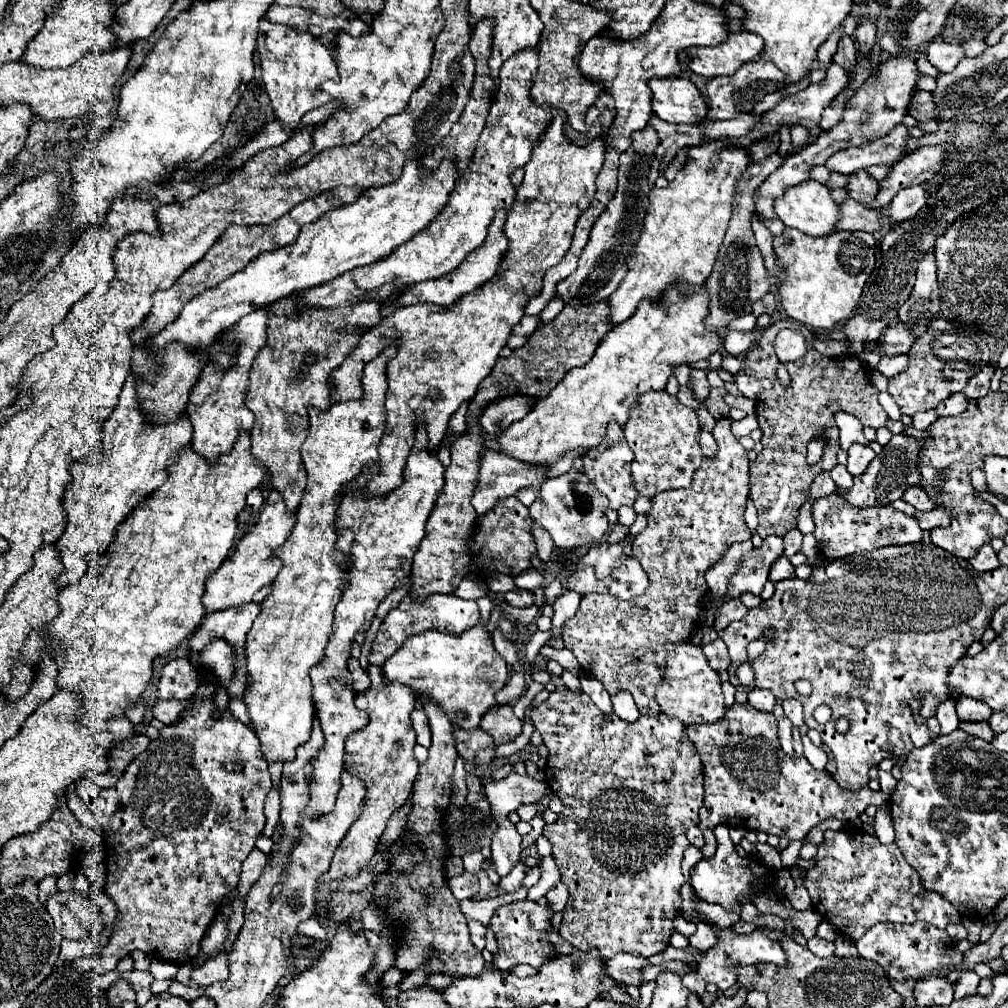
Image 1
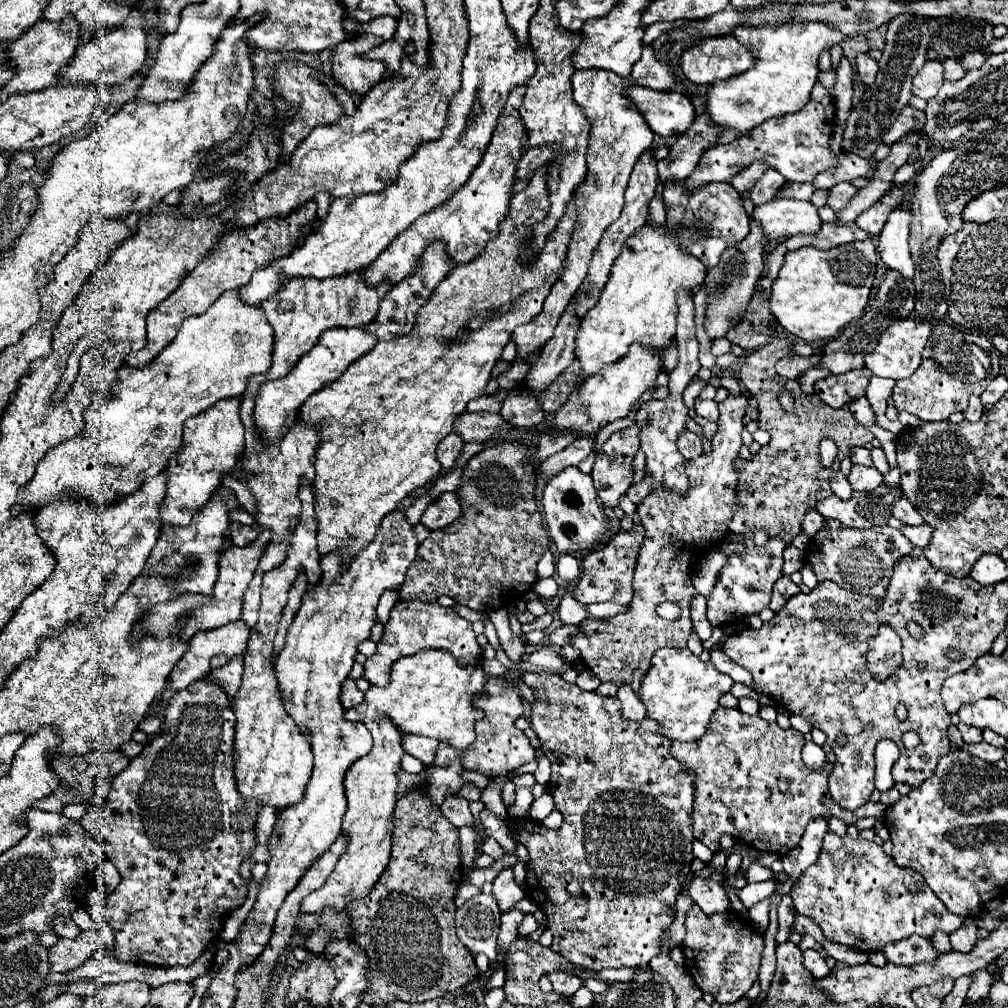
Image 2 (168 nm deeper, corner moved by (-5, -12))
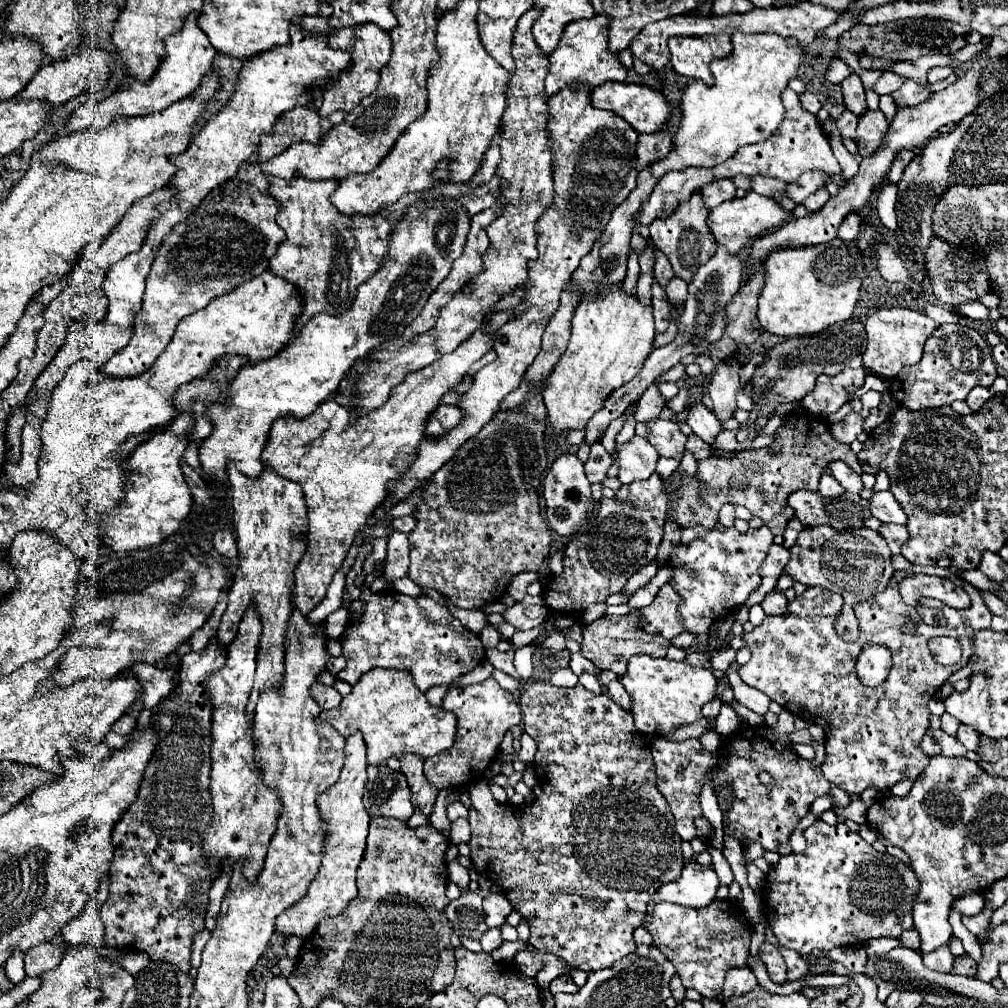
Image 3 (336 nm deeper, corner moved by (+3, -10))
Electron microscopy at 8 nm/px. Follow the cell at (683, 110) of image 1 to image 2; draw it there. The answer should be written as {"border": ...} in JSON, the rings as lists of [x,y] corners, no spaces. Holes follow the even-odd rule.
{"border":[[[632,85],[624,95],[636,105],[648,127],[662,137],[682,135],[692,125],[696,113],[690,99],[674,91],[654,91],[648,87]]]}

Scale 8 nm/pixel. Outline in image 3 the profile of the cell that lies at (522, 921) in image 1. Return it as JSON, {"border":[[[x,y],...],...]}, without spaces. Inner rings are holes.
{"border":[[[560,975],[560,977],[556,977],[556,979],[550,983],[548,989],[550,989],[552,995],[556,995],[556,993],[576,993],[576,991],[578,991],[578,987],[576,987],[576,983],[572,981],[570,975]]]}

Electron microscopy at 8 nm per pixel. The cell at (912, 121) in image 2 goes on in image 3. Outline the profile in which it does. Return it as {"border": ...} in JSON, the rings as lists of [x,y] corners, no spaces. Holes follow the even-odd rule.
{"border":[[[880,109],[864,113],[858,123],[858,139],[856,139],[860,155],[862,157],[872,155],[880,147],[886,131],[888,131],[888,119]]]}

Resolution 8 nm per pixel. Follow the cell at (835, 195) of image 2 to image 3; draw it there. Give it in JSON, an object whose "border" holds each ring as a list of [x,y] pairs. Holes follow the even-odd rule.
{"border":[[[820,187],[814,195],[810,195],[808,199],[804,199],[804,207],[808,209],[808,211],[818,211],[818,209],[822,209],[824,205],[826,205],[826,201],[830,199],[830,193],[826,191],[826,187]]]}

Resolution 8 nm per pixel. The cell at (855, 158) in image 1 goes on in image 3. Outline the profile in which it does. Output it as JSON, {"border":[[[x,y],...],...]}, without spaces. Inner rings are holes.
{"border":[[[808,171],[808,173],[800,175],[798,181],[788,185],[788,197],[794,199],[796,203],[802,203],[816,189],[820,189],[828,179],[830,179],[830,175],[824,175],[824,171]]]}

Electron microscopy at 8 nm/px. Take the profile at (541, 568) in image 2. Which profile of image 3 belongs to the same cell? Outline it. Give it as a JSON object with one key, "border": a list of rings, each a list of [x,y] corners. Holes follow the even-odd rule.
{"border":[[[520,573],[518,577],[512,579],[508,587],[508,595],[514,597],[514,601],[520,601],[526,595],[526,587],[534,581],[538,581],[538,573]]]}

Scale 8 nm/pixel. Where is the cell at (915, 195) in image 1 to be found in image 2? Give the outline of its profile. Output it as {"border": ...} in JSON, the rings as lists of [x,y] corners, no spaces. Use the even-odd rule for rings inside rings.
{"border":[[[894,209],[878,237],[878,253],[888,269],[898,271],[902,277],[914,277],[914,263],[908,249],[910,237],[910,209]]]}

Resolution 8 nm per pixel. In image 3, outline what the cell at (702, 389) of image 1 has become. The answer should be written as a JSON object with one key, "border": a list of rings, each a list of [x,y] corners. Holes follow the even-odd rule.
{"border":[[[696,403],[688,409],[688,425],[704,443],[712,443],[714,437],[722,431],[720,421],[704,403]]]}

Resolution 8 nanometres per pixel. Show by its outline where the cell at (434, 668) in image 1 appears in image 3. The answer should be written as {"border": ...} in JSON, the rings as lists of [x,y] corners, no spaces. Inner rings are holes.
{"border":[[[400,669],[368,671],[342,699],[338,709],[322,711],[318,719],[332,723],[344,737],[362,731],[368,747],[368,763],[372,765],[382,765],[388,757],[400,757],[404,751],[432,757],[450,749],[456,741],[456,715],[430,705],[412,675]]]}

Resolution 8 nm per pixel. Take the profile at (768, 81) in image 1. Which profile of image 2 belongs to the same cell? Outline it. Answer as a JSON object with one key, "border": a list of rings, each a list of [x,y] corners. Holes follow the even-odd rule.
{"border":[[[708,113],[700,115],[686,133],[682,133],[670,147],[670,155],[658,161],[658,181],[672,183],[686,179],[696,169],[700,155],[718,139],[720,133],[708,125]]]}

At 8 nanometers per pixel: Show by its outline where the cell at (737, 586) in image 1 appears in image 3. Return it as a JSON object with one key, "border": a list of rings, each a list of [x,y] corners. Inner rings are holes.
{"border":[[[720,523],[702,539],[694,539],[688,545],[674,547],[670,561],[674,563],[674,579],[670,585],[682,595],[680,615],[686,631],[708,633],[716,619],[724,619],[732,609],[746,603],[752,591],[760,587],[760,563],[768,555],[768,547],[774,543],[768,527],[748,529],[746,533],[722,527]]]}

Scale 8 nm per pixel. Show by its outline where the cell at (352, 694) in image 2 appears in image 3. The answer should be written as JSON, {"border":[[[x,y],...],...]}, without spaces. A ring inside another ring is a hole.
{"border":[[[322,683],[312,685],[312,697],[322,709],[336,709],[340,707],[340,701],[342,701],[342,695],[334,687],[322,685]]]}

